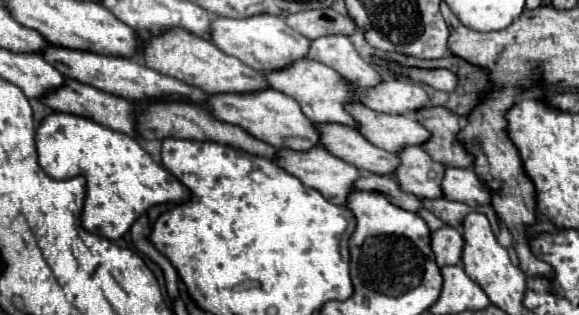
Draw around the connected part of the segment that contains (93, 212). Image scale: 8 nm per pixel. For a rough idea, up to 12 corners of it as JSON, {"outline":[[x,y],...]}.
{"outline":[[48,114],[38,162],[86,178],[82,226],[120,238],[188,190],[136,138]]}

